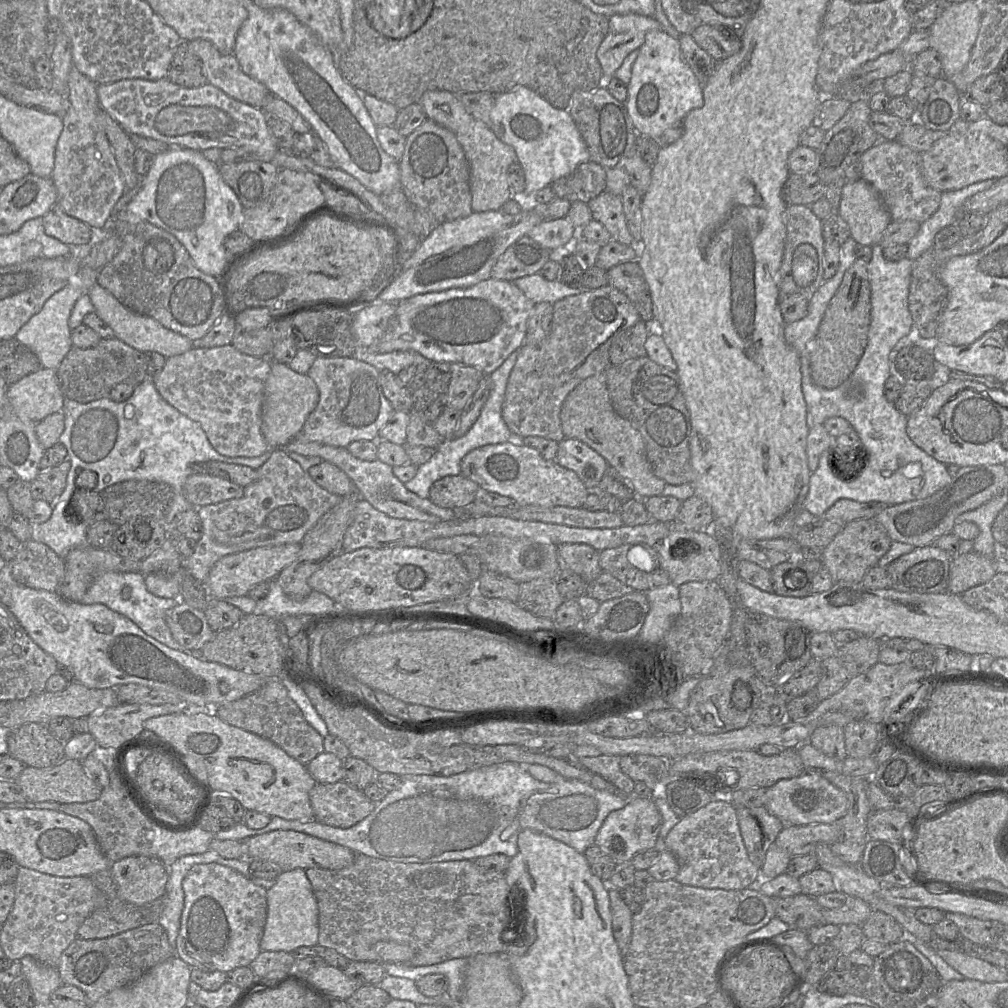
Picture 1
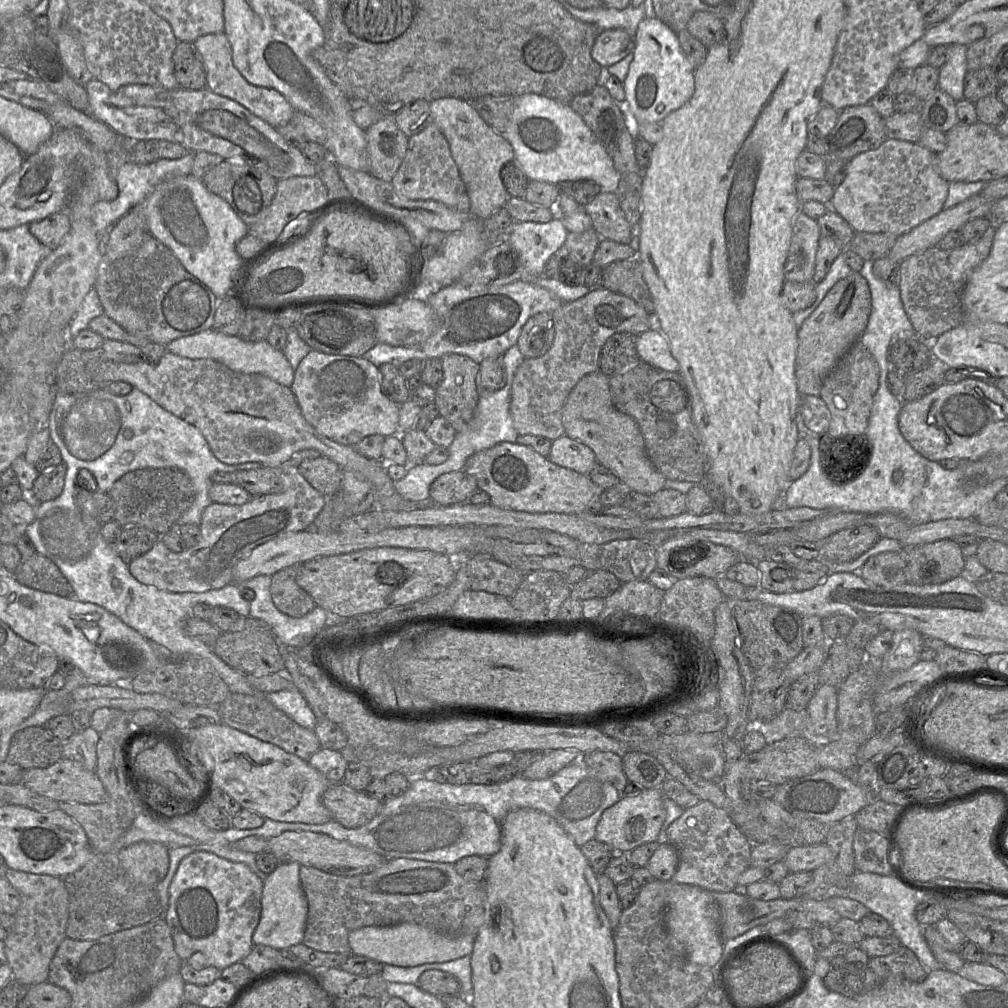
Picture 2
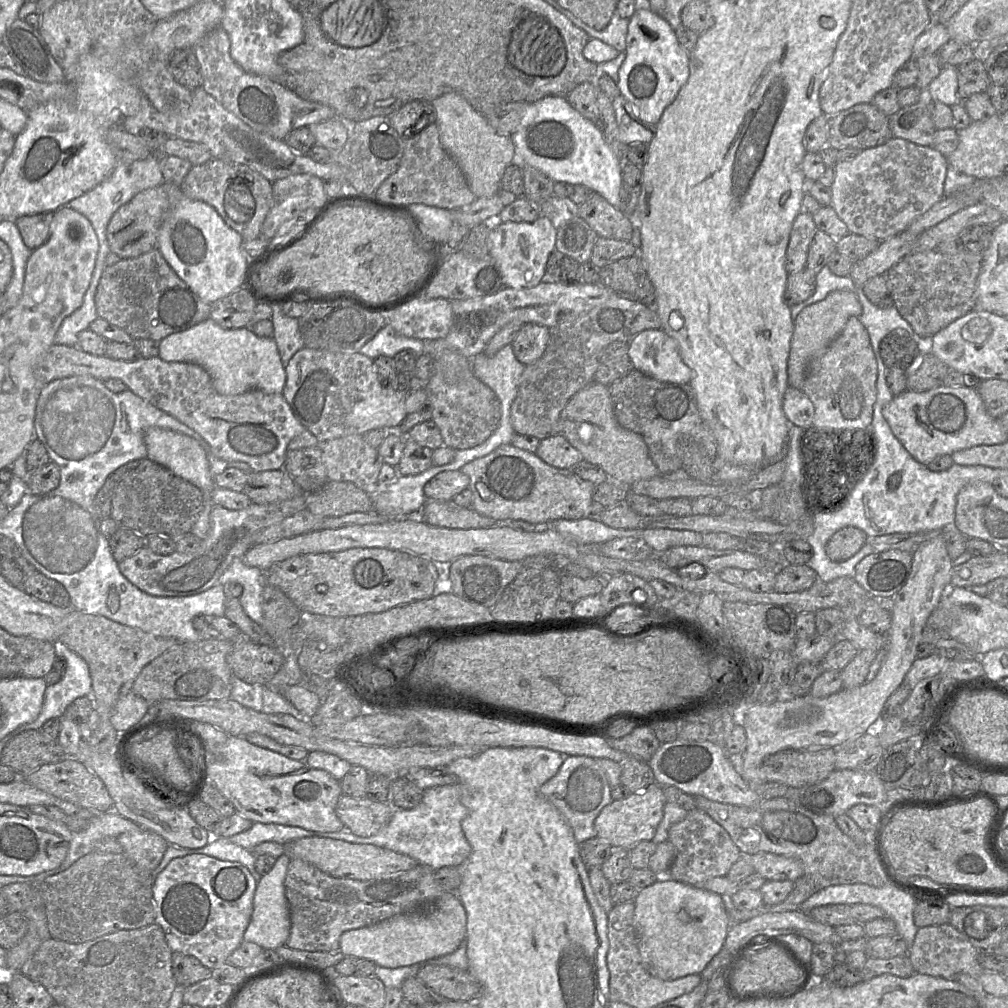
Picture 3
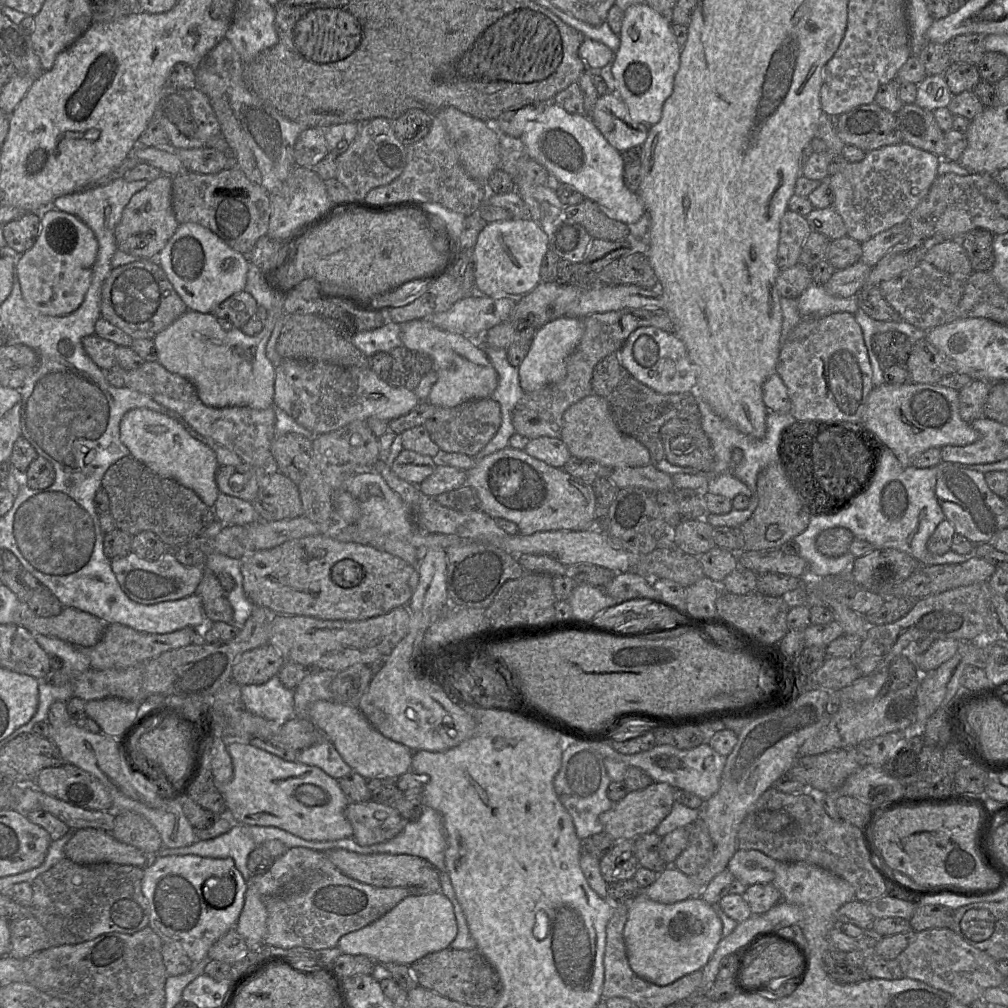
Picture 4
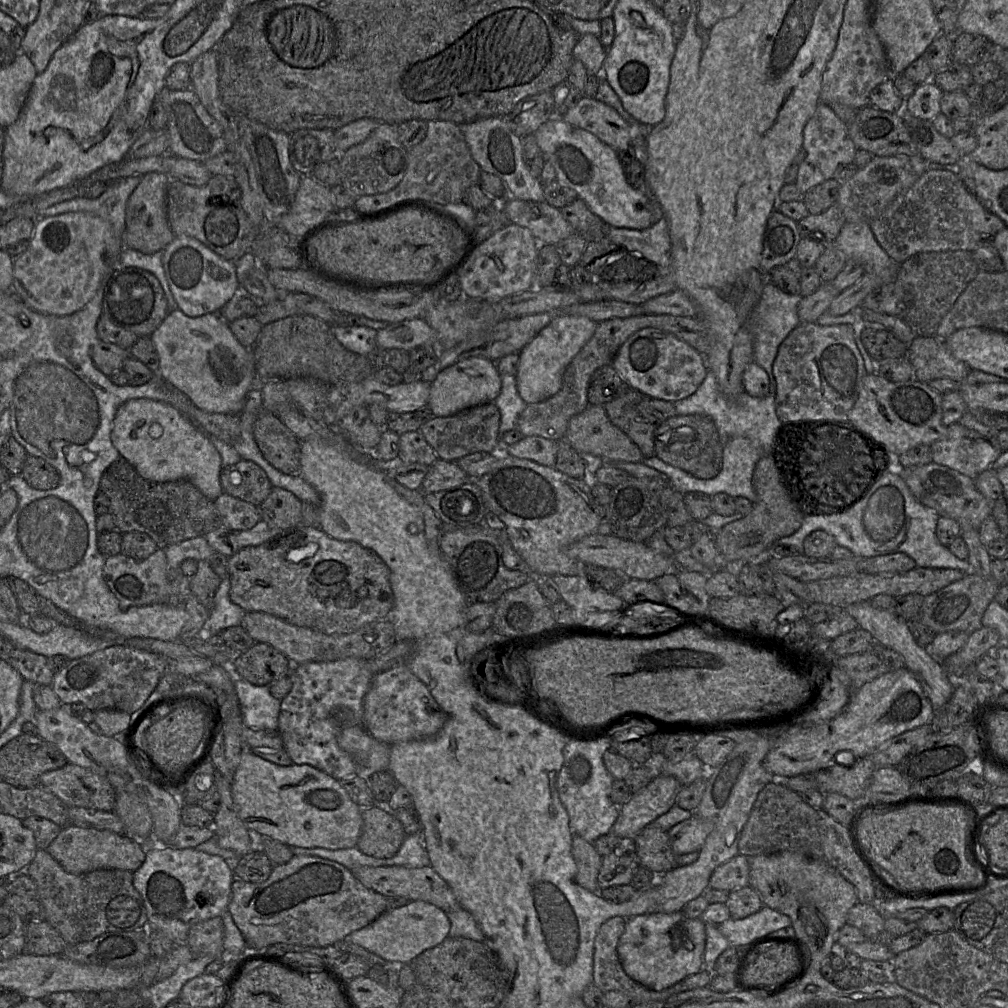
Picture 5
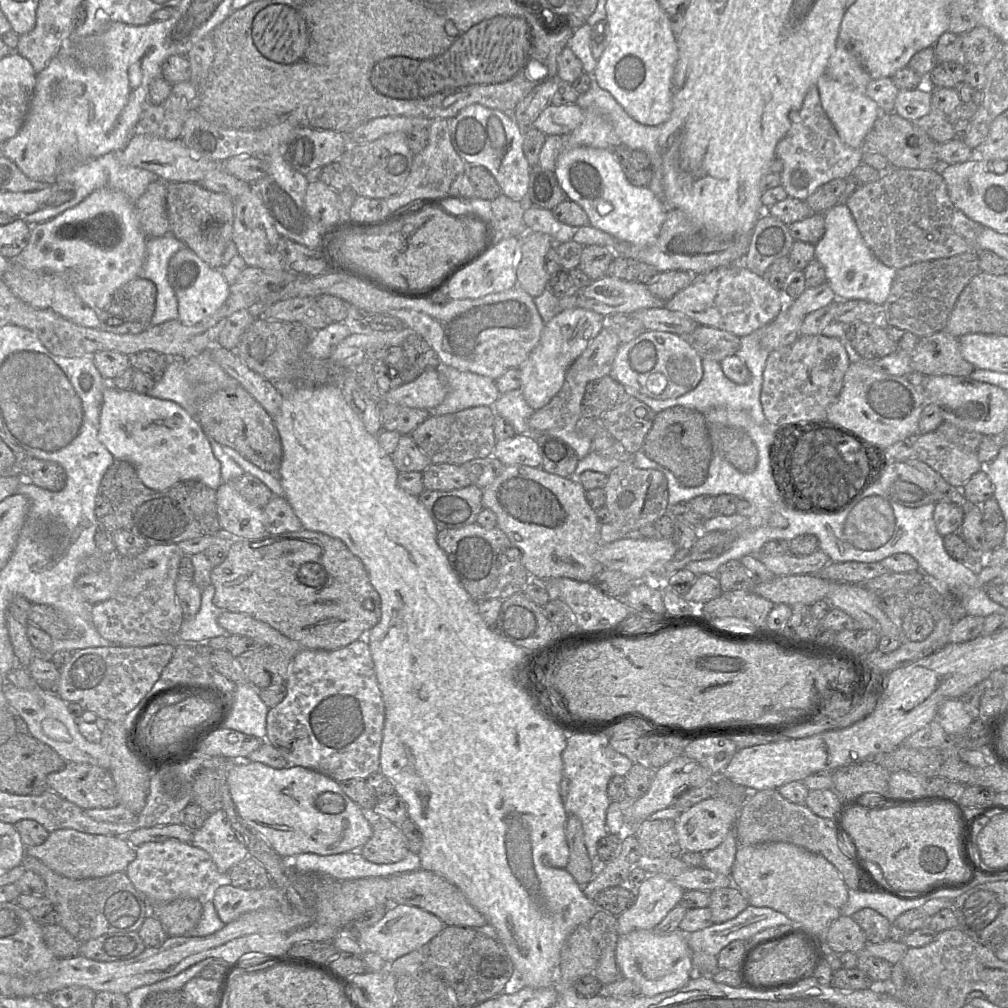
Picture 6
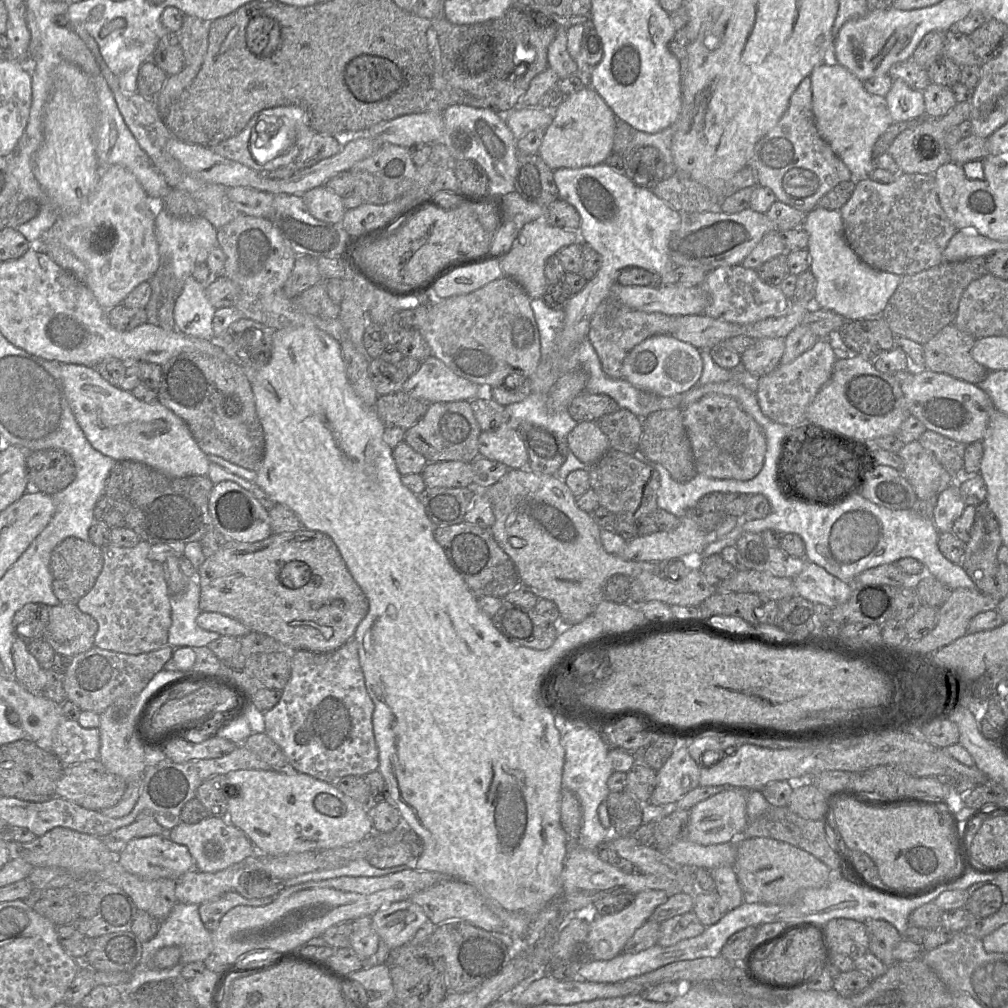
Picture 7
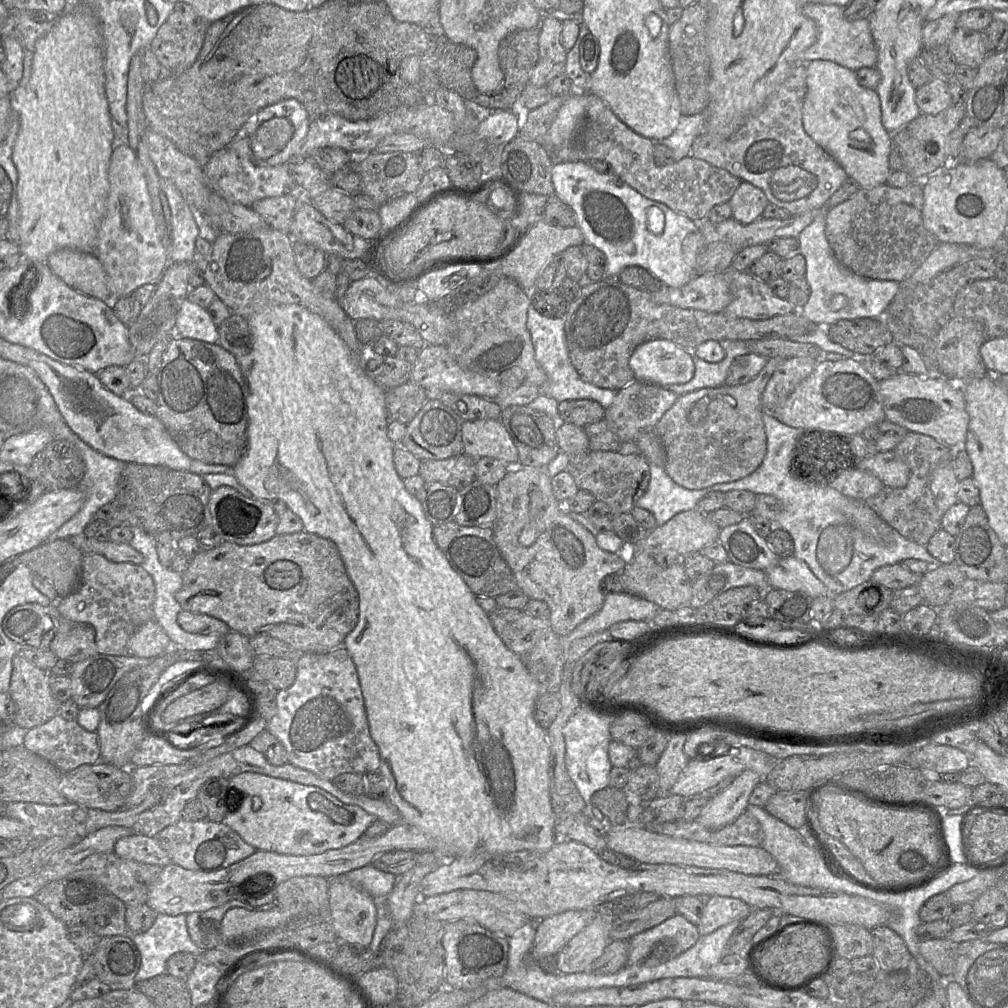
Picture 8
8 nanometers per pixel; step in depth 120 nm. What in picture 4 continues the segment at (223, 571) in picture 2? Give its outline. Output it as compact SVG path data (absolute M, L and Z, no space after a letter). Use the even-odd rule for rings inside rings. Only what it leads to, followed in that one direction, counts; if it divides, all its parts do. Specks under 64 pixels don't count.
M171 550L155 561L142 559L133 552L111 560L111 569L123 592L132 601L144 605L178 600L194 594L204 574L204 567L182 565Z

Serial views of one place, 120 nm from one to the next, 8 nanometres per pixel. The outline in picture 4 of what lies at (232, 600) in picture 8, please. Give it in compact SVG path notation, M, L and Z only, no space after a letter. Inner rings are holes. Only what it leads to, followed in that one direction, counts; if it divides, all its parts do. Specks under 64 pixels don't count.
M319 534L306 536L284 542L272 549L258 550L247 553L240 559L240 570L243 576L243 591L248 600L254 606L261 606L274 611L277 615L307 616L322 620L360 621L372 617L387 614L398 607L407 605L414 593L409 581L413 572L418 572L416 566L410 565L399 557L385 551L380 551L370 545L362 545L353 542L341 542L333 538L332 534Z

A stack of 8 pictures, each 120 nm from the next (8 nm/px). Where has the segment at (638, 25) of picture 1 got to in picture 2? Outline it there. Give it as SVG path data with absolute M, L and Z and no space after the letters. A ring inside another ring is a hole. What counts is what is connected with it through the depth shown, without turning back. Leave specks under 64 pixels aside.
M613 28L602 30L592 47L592 58L602 67L619 62L634 50L634 39L625 30Z

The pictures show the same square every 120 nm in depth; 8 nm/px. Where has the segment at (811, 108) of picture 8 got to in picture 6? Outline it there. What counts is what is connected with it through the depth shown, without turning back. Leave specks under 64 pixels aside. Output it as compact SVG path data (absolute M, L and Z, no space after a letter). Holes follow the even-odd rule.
M827 74L818 79L816 87L820 95L821 105L841 140L852 148L862 148L866 135L880 115L881 109L877 103L869 98L865 92L844 85L830 78Z

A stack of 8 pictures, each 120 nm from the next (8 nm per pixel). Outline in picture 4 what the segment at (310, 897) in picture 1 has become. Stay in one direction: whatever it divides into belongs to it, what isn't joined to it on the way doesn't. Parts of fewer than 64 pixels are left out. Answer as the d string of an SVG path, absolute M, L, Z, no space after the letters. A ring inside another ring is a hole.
M248 888L236 929L244 938L249 951L259 951L267 932L267 910L257 888Z

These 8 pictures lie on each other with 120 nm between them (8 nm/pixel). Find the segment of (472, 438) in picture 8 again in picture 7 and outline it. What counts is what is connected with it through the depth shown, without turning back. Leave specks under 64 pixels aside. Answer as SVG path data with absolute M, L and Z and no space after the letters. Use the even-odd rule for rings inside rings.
M502 427L495 431L482 431L478 438L479 456L505 464L509 469L527 468L528 453L516 429Z

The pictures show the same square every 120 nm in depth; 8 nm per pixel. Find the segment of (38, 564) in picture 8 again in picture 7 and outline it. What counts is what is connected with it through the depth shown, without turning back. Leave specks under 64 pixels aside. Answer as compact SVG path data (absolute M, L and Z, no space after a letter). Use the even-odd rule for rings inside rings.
M69 537L51 552L49 570L53 580L63 582L74 598L81 598L94 586L103 563L101 547Z

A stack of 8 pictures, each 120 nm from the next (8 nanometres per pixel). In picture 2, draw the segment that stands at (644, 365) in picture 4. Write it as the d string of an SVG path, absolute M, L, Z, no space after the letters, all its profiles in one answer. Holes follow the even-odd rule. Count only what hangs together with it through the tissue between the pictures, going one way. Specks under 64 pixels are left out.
M648 330L637 338L637 351L641 361L661 370L679 372L678 361L672 356L666 337L656 330Z

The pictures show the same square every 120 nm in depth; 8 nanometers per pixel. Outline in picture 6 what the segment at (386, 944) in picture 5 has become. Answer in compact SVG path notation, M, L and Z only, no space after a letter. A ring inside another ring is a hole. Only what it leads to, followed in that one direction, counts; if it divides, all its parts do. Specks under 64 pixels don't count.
M394 904L389 907L384 917L366 928L358 942L366 951L378 954L390 963L409 952L422 948L438 935L445 924L434 914L416 906Z

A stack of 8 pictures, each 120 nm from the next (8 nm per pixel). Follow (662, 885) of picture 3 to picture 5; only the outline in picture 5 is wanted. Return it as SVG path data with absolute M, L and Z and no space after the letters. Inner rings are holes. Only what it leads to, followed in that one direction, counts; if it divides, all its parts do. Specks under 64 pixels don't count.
M682 911L650 913L631 917L621 934L617 955L624 972L654 991L662 991L704 968L706 925L700 918L688 918Z

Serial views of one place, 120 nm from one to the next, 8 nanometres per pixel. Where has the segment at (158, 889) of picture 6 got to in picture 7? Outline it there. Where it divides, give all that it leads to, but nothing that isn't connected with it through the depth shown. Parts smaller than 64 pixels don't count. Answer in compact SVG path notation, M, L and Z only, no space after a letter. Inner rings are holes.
M166 834L132 839L117 855L128 872L144 879L178 879L194 869L194 861L184 845L171 841Z

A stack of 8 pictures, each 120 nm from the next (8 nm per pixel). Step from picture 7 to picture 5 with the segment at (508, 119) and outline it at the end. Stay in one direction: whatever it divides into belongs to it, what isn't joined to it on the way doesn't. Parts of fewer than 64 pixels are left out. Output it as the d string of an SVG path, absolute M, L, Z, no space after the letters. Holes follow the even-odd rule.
M583 96L575 106L556 116L574 127L591 132L615 151L631 145L628 123L613 107L595 97Z

